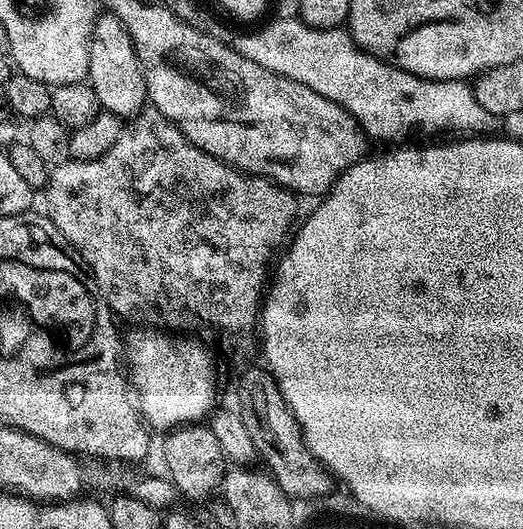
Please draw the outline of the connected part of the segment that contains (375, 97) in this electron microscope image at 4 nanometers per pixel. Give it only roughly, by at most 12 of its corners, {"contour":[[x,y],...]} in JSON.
{"contour":[[296,16],[231,44],[342,105],[372,140],[498,117],[465,81],[432,81]]}

